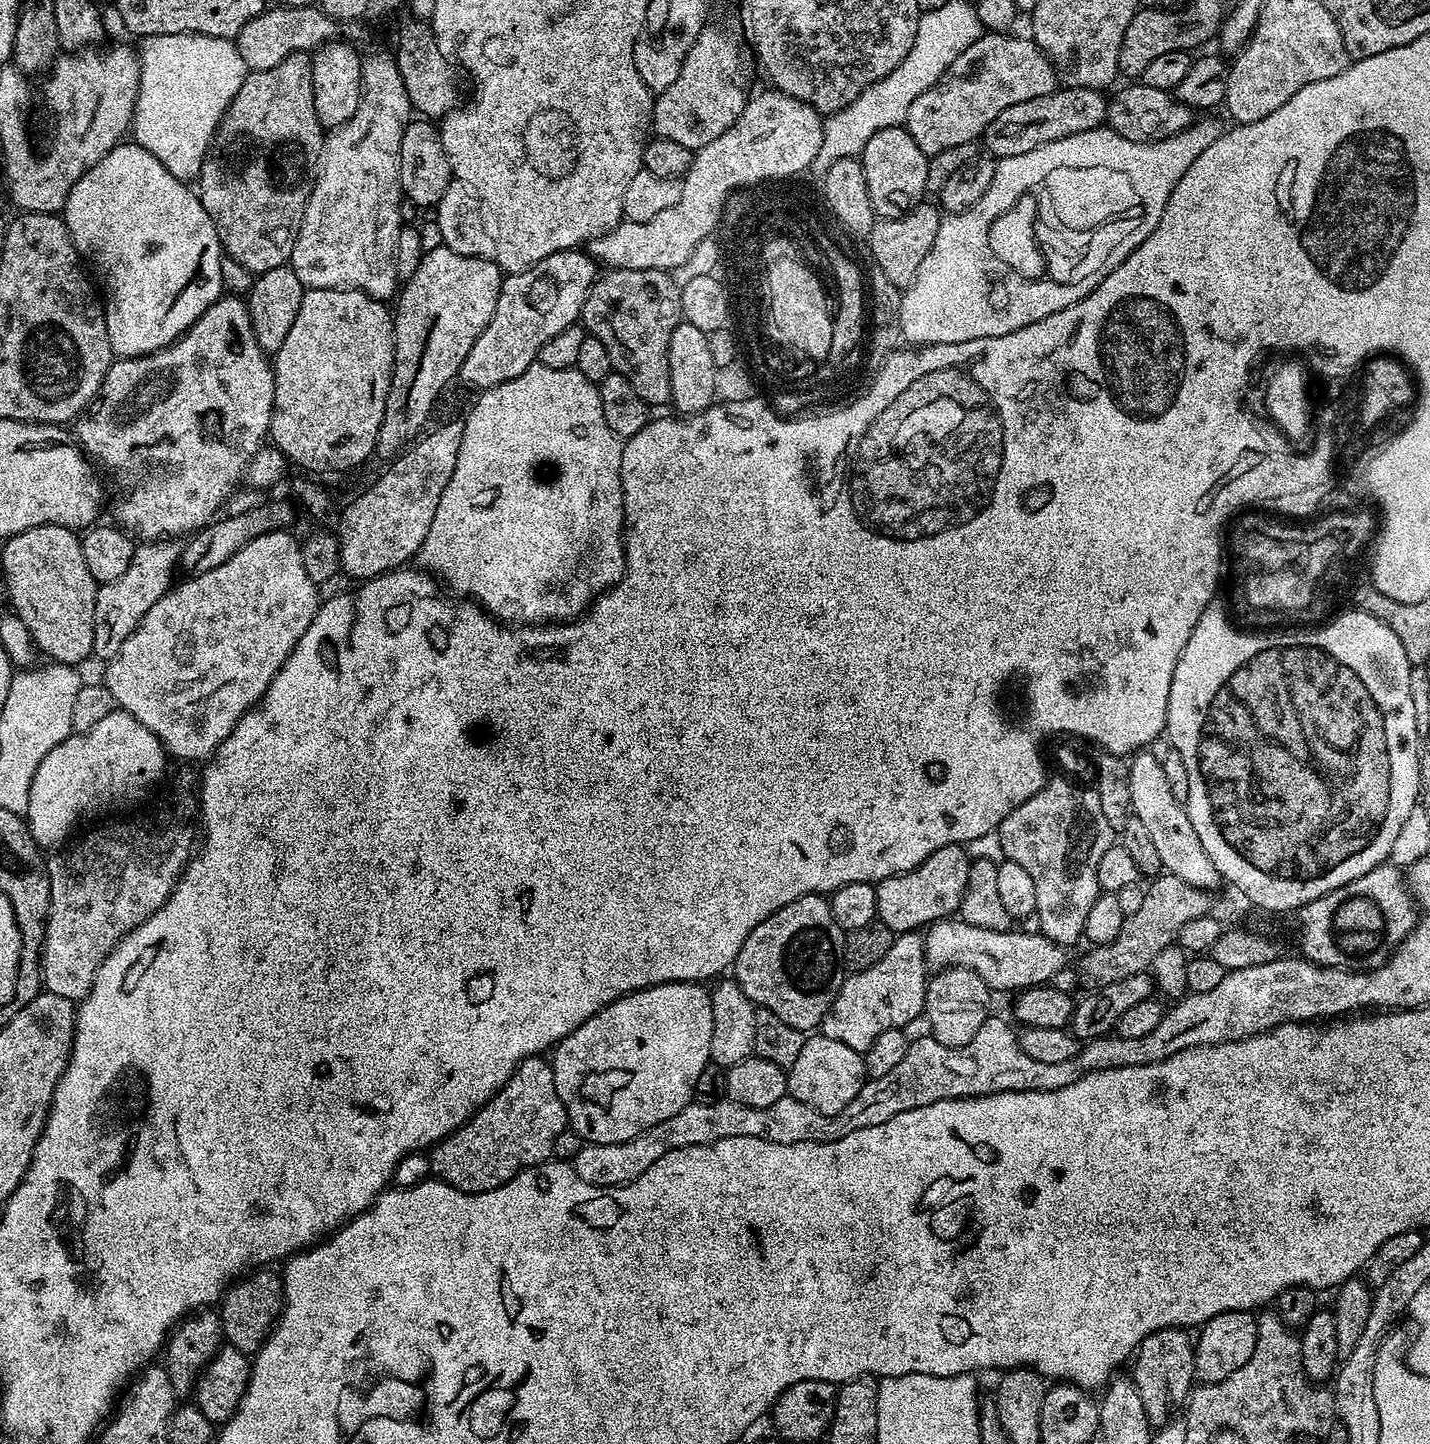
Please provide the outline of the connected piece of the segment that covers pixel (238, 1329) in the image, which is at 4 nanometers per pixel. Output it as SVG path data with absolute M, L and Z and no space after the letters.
M261 1266L228 1285L218 1301L218 1311L225 1341L231 1347L249 1354L259 1352L268 1338L281 1311L284 1282L279 1271L271 1272L268 1266Z

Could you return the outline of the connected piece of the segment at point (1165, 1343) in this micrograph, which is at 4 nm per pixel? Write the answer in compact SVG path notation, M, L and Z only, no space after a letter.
M1163 1328L1150 1334L1136 1349L1131 1368L1130 1378L1138 1386L1146 1418L1153 1426L1167 1424L1177 1415L1176 1411L1181 1411L1194 1387L1196 1346L1193 1333L1182 1328Z

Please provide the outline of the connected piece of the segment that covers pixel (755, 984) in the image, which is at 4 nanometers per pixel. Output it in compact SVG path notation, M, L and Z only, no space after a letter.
M823 895L803 896L782 906L782 910L750 930L746 942L742 942L742 950L738 950L736 955L734 978L738 986L742 986L742 994L746 994L746 998L750 998L757 1008L778 1014L778 1018L782 1018L786 1026L794 1026L805 1034L811 1033L823 1025L824 1015L830 1010L838 990L844 985L846 969L842 961L845 935L838 922L834 922L834 914L830 914L828 900Z

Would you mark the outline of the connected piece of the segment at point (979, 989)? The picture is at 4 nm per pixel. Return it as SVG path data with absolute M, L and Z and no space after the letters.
M952 966L935 973L928 982L923 1011L930 1018L932 1037L942 1043L942 1046L951 1048L968 1045L982 1026L982 1022L990 1015L990 996L991 989L982 978L964 967Z

